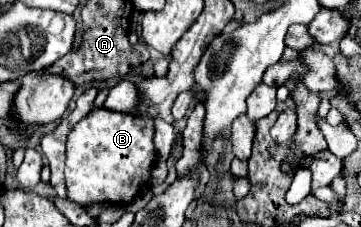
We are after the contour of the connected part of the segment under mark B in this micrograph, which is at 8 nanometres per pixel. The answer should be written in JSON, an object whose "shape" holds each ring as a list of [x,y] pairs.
{"shape":[[[103,107],[91,109],[67,137],[67,167],[65,181],[69,199],[87,207],[91,203],[131,203],[141,185],[147,183],[149,171],[155,165],[153,119],[149,115],[117,113]]]}

